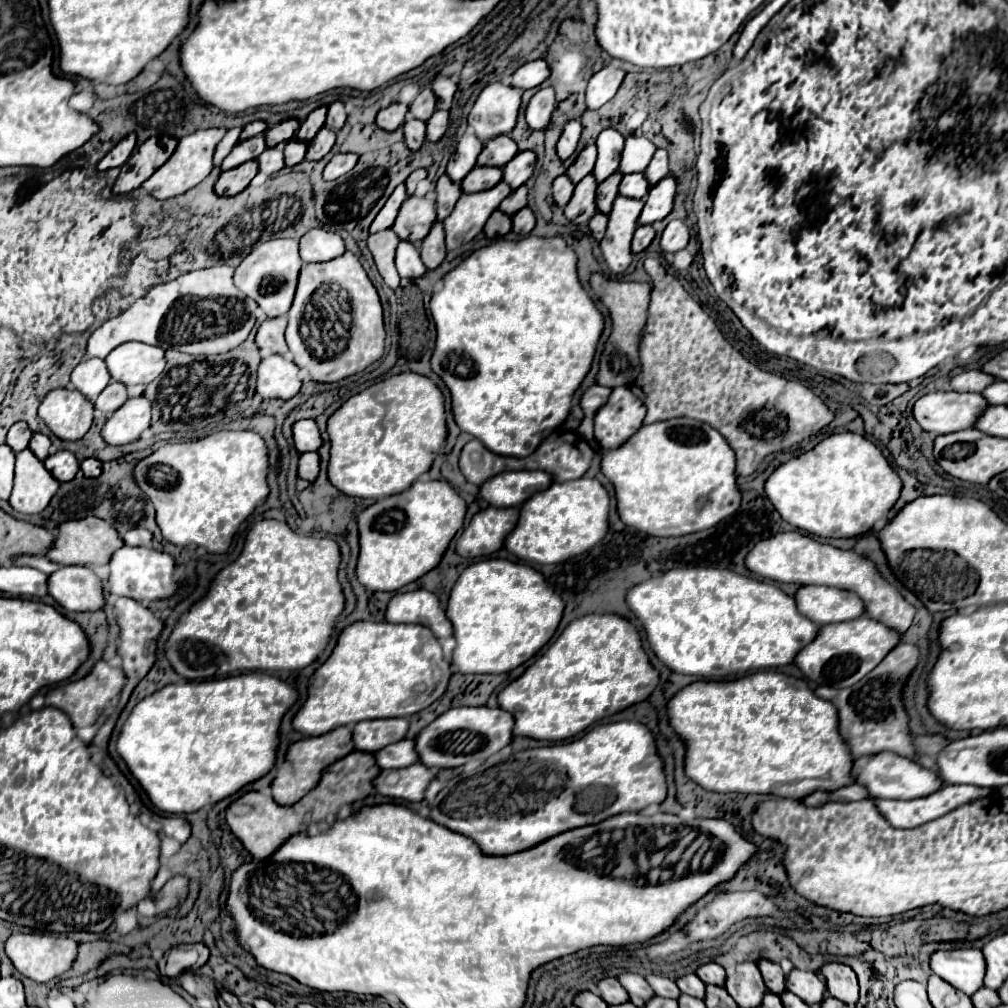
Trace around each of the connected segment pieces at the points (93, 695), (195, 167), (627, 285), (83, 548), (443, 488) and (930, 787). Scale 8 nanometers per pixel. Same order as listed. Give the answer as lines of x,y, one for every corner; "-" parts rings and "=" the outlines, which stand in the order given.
99,659
95,663
95,667
91,669
89,675
85,675
83,679
79,681
71,681
71,683
65,683
65,685
57,685
53,687
45,699
47,699
47,705
53,705
57,709
61,709
63,713
69,715
71,723
75,729
83,727
83,725
91,725
97,715
101,715
105,711
105,705
109,701
117,701
119,693
121,693
121,687
125,683
125,677
123,677
123,671
121,669
113,669
111,665
107,665
107,661
=
217,127
217,129
201,129
195,131
191,135
185,135
179,139
179,145
175,149
175,153
169,157
169,161
159,167
145,183
143,187
147,189
147,193
151,193
157,199
169,199
169,197
177,197
185,191
189,191
191,187
195,187
197,183
201,183
209,171
213,169
213,151
215,145
221,141
221,137
225,135
225,127
=
611,281
607,283
605,293
601,295
601,303
607,307
611,315
611,335
605,343
605,349
599,359
599,371
597,371
597,385
605,387
619,387
619,385
629,385
635,381
641,363
637,355
637,343
639,343
639,333
645,323
645,311
649,303
649,293
651,285
649,283
633,283
633,281
=
85,517
85,519
65,521
57,527
57,535
51,549
47,551
47,557
59,565
85,565
85,563
105,565
109,563
111,553
117,551
121,545
123,545
123,539
117,535
111,523
99,517
=
415,481
407,491
379,499
357,513
357,581
371,591
397,591
435,565
463,525
465,501
447,481
=
881,751
875,755
867,755
861,759
853,761
853,781
863,785
873,797
887,797
887,799
915,799
915,797
925,797
935,793
941,783
935,771
923,769
917,765
913,759
907,759
899,753
891,751

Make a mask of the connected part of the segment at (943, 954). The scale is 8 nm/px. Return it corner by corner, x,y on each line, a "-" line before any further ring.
963,947
949,951
935,951
929,957
931,971
951,983
955,989
971,995
983,987
985,975
985,959
981,949

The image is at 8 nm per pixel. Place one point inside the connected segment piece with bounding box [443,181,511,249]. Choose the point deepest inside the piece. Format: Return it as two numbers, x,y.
472,210

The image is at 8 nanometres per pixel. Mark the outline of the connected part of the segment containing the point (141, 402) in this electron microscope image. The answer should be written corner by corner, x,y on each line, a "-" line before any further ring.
145,395
127,399
105,423
103,439
109,445
125,445
137,441
151,425
151,401

